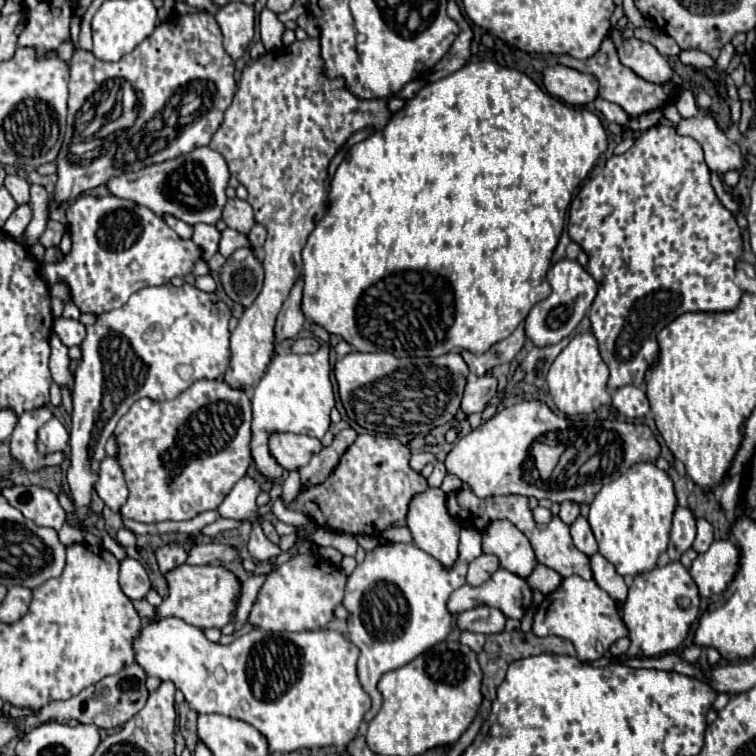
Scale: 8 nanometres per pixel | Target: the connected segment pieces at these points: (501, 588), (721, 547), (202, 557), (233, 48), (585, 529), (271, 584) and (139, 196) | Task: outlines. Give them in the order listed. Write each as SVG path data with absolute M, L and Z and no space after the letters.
M500 568L482 586L460 586L448 600L448 612L458 614L476 606L492 606L498 608L506 618L522 620L530 598L532 588L528 582Z
M714 540L708 552L698 554L690 574L702 598L716 598L728 588L728 582L740 568L740 548L730 540Z
M204 544L204 546L192 546L188 550L188 564L210 564L214 560L220 562L232 562L236 560L236 550L230 546L222 546L222 544Z
M228 2L216 12L216 22L224 34L224 50L238 60L254 38L254 6L246 6L244 2Z
M580 516L580 518L570 526L570 533L573 544L578 550L589 557L598 552L598 544L586 518Z
M306 554L292 556L288 562L266 576L266 582L250 610L248 624L274 632L304 632L324 628L330 620L334 620L336 606L342 604L346 582L348 576L326 560Z
M204 146L188 152L188 156L178 156L174 160L148 166L140 172L128 172L118 178L112 178L106 186L118 198L146 206L158 216L172 214L192 226L198 222L216 224L216 220L220 220L222 208L226 204L224 190L228 186L228 178L230 172L224 158L218 152Z

